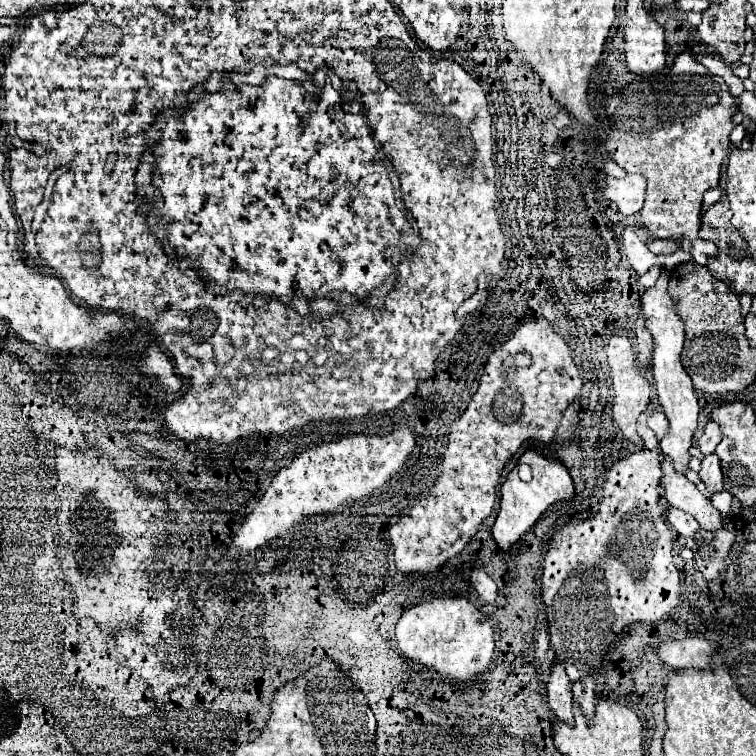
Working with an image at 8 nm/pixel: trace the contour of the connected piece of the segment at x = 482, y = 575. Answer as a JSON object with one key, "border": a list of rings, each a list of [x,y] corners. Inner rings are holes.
{"border":[[[473,570],[471,572],[471,584],[475,586],[479,596],[487,604],[495,604],[495,600],[497,600],[497,586],[495,586],[495,582],[489,578],[489,574],[485,570]]]}

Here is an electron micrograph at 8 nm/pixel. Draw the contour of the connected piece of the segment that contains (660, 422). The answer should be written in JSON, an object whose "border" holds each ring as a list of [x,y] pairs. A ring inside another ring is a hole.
{"border":[[[653,412],[653,414],[649,416],[649,420],[647,420],[647,426],[655,432],[657,438],[661,438],[663,434],[667,434],[667,428],[669,428],[667,418],[663,416],[663,412]]]}

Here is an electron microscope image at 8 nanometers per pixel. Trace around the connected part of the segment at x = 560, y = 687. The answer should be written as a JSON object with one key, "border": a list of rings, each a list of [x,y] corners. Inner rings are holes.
{"border":[[[555,662],[549,674],[547,682],[547,702],[549,708],[555,712],[555,716],[567,724],[571,724],[571,708],[573,708],[573,696],[571,696],[571,680],[565,674],[563,664]]]}

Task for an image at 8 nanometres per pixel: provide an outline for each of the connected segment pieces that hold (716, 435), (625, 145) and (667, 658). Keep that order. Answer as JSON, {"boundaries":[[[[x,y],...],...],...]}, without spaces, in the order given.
{"boundaries":[[[[707,422],[707,426],[705,426],[703,434],[697,438],[697,448],[701,450],[701,454],[703,454],[703,456],[707,456],[707,454],[715,452],[715,448],[717,448],[719,440],[721,440],[719,426],[717,426],[717,424],[713,424],[713,422]]],[[[683,52],[675,58],[673,68],[657,72],[655,76],[637,76],[623,88],[613,90],[605,98],[605,102],[593,108],[599,126],[605,132],[605,148],[611,160],[623,168],[625,172],[639,172],[647,176],[647,200],[641,208],[641,222],[649,230],[653,238],[669,238],[669,236],[683,236],[691,240],[691,256],[699,266],[705,266],[711,258],[717,256],[715,244],[701,240],[697,236],[701,222],[701,204],[703,194],[719,184],[721,178],[721,164],[723,158],[729,154],[729,134],[735,128],[733,114],[735,114],[735,98],[729,94],[727,84],[723,78],[713,76],[705,66],[691,58],[691,54]]],[[[705,638],[667,640],[655,644],[659,658],[673,668],[709,668],[709,654],[715,646]]]]}

